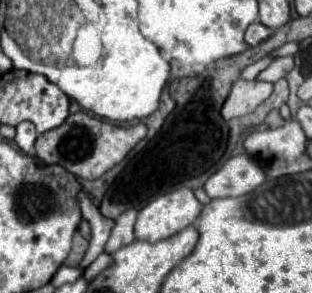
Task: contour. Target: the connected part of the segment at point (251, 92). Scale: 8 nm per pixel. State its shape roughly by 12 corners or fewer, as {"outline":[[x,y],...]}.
{"outline":[[244,81],[220,109],[224,121],[252,113],[272,93],[272,83]]}

